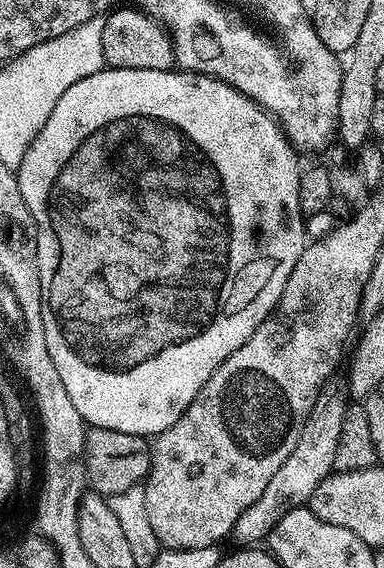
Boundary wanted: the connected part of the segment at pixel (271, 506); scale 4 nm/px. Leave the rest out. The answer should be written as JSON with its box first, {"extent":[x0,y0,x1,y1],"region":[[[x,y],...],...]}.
{"extent":[230,390,346,546],"region":[[[331,390],[320,393],[302,426],[302,434],[298,434],[298,442],[294,450],[290,450],[290,458],[286,458],[286,462],[278,466],[274,478],[266,482],[262,496],[252,506],[246,506],[246,510],[242,510],[236,524],[233,525],[230,536],[232,540],[237,540],[237,545],[256,546],[267,541],[270,530],[274,530],[279,520],[290,509],[305,505],[318,482],[334,471],[332,466],[334,450],[338,442],[338,434],[341,433],[342,418],[346,407],[345,397],[341,396],[335,396]]]}

